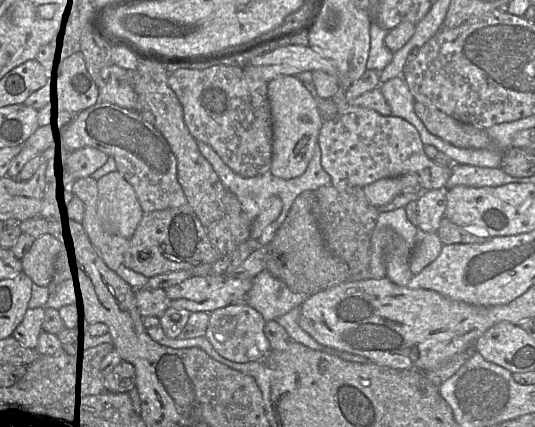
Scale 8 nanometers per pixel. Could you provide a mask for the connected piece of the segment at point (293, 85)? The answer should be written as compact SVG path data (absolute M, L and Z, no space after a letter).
M280 76L267 83L272 119L272 163L270 172L282 179L301 176L307 169L323 126L316 102L296 76Z

